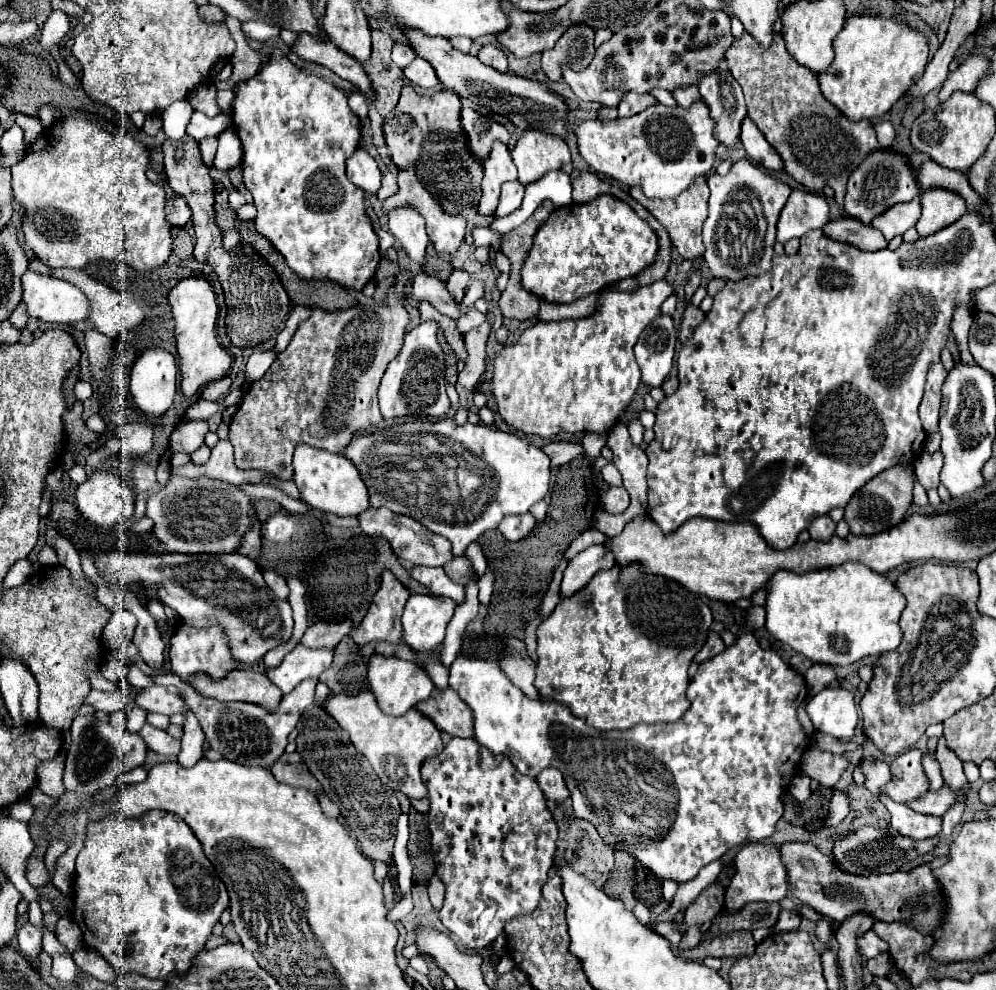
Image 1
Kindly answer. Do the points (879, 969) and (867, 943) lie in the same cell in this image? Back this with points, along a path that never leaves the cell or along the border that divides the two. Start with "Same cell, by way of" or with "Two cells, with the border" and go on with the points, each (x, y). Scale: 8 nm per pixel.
Two cells, with the border (869, 958), (877, 957), (877, 955), (882, 954), (890, 954)

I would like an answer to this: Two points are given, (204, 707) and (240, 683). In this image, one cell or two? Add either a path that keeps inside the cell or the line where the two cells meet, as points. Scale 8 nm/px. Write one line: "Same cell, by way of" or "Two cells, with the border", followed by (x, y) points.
Two cells, with the border (192, 686), (201, 695), (215, 698), (217, 701), (254, 703), (256, 706), (264, 707), (264, 710), (269, 711)

